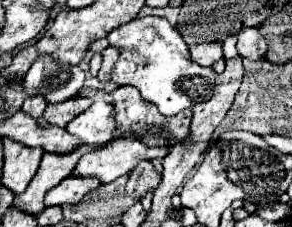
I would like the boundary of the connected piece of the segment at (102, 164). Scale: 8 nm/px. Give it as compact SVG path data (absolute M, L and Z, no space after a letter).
M126 134L124 138L116 138L106 144L106 148L88 152L76 164L72 176L78 178L98 178L102 184L116 180L118 176L128 174L140 160L164 158L168 154L166 148L150 148Z

